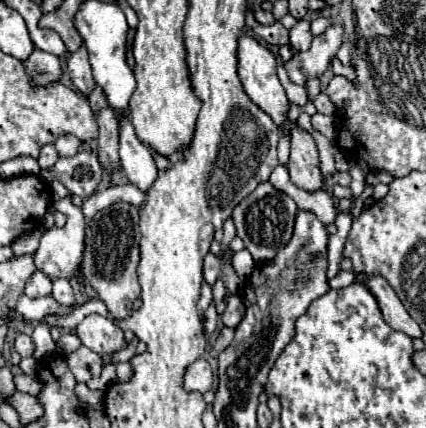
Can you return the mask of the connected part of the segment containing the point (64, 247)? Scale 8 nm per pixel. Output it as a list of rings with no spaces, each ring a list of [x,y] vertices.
[[[69,197],[57,201],[55,207],[57,207],[57,211],[61,211],[61,213],[67,215],[67,223],[63,227],[51,227],[51,229],[47,229],[43,233],[41,243],[39,243],[39,249],[33,255],[33,261],[35,261],[35,267],[41,273],[45,273],[47,277],[51,277],[51,281],[53,279],[59,279],[59,277],[73,279],[73,277],[77,277],[77,269],[79,269],[81,259],[83,259],[83,247],[85,247],[85,243],[83,243],[83,239],[85,239],[85,217],[83,217],[81,209],[71,203]]]

